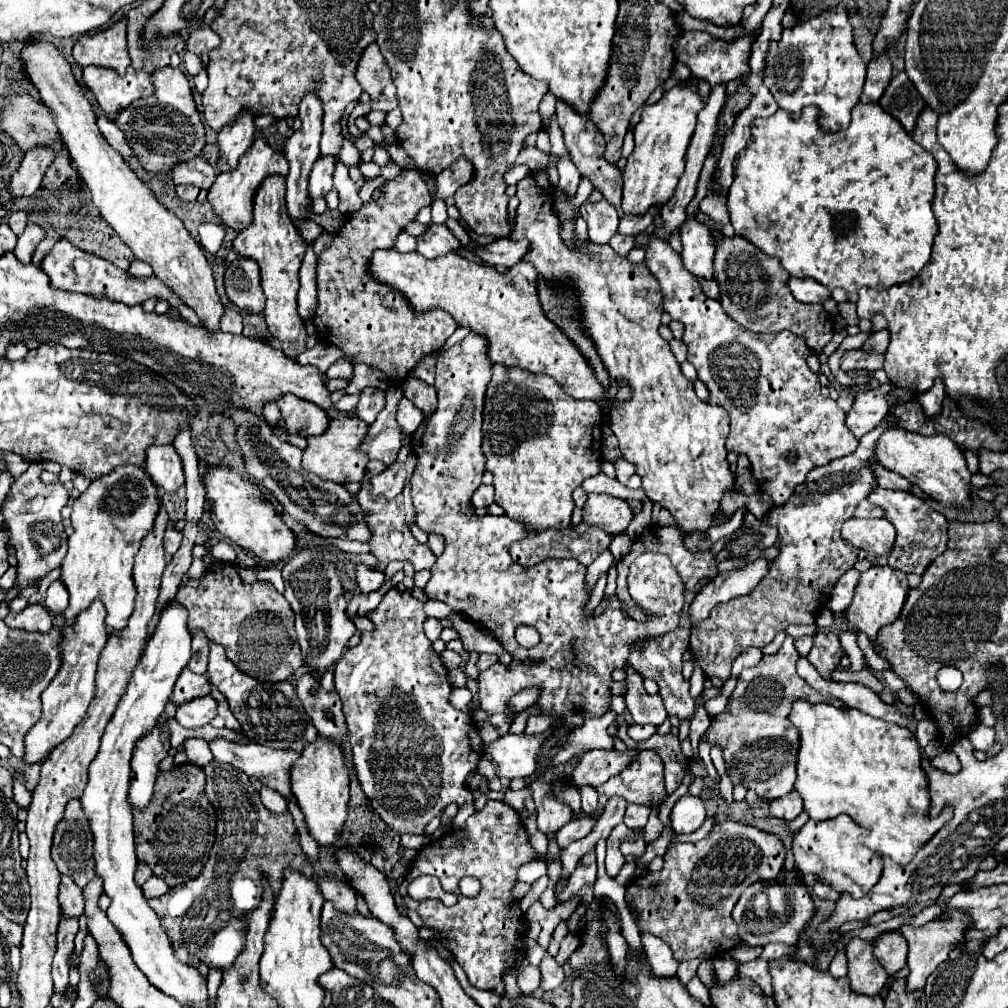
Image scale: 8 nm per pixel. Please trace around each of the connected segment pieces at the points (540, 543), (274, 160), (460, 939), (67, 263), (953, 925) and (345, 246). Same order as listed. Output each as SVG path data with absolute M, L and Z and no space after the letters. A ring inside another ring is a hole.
M572 524L570 528L564 528L564 530L546 530L546 532L540 532L536 536L528 536L524 540L518 540L510 546L510 556L522 564L522 566L532 566L532 564L538 564L540 560L546 560L546 558L574 558L578 560L580 564L584 566L590 566L598 554L602 550L606 550L612 542L612 536L602 532L600 528L594 528L590 524Z
M256 138L252 148L242 156L238 168L234 172L218 174L218 180L208 192L208 202L212 206L212 212L216 218L220 218L220 224L226 228L232 228L236 232L244 230L250 220L252 220L252 210L254 210L254 196L258 192L258 186L268 178L268 176L286 176L288 164L286 158L270 148L264 138Z
M488 800L484 810L474 812L462 830L450 830L442 838L424 846L408 870L408 880L414 880L420 874L438 876L442 888L458 896L456 906L444 906L440 900L412 900L406 894L406 882L398 888L404 904L422 918L426 928L434 930L434 938L454 954L470 984L480 990L494 990L500 984L502 974L514 968L522 958L522 934L526 930L526 922L520 914L518 902L510 894L510 888L516 884L516 868L534 858L538 856L530 846L520 814L504 802ZM464 876L480 880L482 890L478 896L466 898L460 894L458 882Z
M66 238L58 240L58 242L54 244L54 248L44 256L42 268L44 268L44 272L50 276L54 288L70 290L70 292L82 292L82 294L94 294L94 296L104 296L104 298L110 298L110 300L116 300L116 302L122 302L122 304L128 304L128 306L140 304L140 302L152 298L152 296L156 296L156 298L168 300L170 306L176 306L186 322L190 322L190 324L200 324L198 316L194 316L194 310L188 308L188 306L186 306L162 280L158 280L156 276L150 276L150 278L134 278L134 276L130 276L128 272L124 272L124 270L120 270L118 266L114 266L112 262L102 260L100 256L90 256L88 252L82 252L78 246L70 244Z
M950 912L948 920L932 920L920 928L914 928L910 924L900 926L900 932L908 940L908 962L906 962L906 966L910 970L910 974L906 976L908 992L924 988L926 978L938 968L940 962L948 960L948 952L954 948L954 944L958 944L962 940L962 934L968 928L968 924L970 924L970 920L962 912Z
M404 170L394 180L386 182L376 202L370 200L368 206L362 206L358 212L350 214L342 230L332 240L332 244L318 256L318 308L314 314L318 340L338 346L344 352L344 356L350 358L352 364L368 364L370 368L384 372L384 376L394 384L404 384L408 374L418 366L418 360L438 350L448 340L448 336L458 328L454 318L448 316L448 312L444 310L418 314L414 308L410 308L408 300L398 290L378 284L366 270L372 252L378 248L390 248L394 244L396 234L400 234L402 228L416 218L420 208L430 204L432 194L422 174L418 170Z

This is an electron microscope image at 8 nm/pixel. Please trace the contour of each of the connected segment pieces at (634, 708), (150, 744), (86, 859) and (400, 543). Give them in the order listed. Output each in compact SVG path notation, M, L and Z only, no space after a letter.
M632 666L624 668L628 674L628 694L626 694L626 708L632 714L632 720L636 724L661 725L668 714L663 705L662 698L658 694L648 694L642 684L642 676L634 672Z
M164 724L164 730L158 726L144 736L132 754L132 782L130 782L130 794L128 804L132 810L142 810L150 804L154 794L156 776L160 772L160 762L166 758L170 748L170 732Z
M70 800L64 818L58 822L52 844L52 860L60 874L74 878L78 886L86 886L94 878L92 858L94 838L90 836L90 824L82 816L80 800Z
M366 474L364 480L362 480L362 488L358 490L356 498L358 498L358 504L366 516L366 526L370 528L372 532L372 538L370 538L370 554L378 560L376 564L376 570L384 570L392 560L408 560L412 562L414 570L424 570L424 568L432 568L434 562L436 562L436 556L430 552L428 546L422 546L416 542L416 538L410 534L410 528L406 526L406 520L404 520L404 504L402 504L402 496L394 498L394 500L386 500L384 496L378 496L378 498L372 498L370 496L370 476Z

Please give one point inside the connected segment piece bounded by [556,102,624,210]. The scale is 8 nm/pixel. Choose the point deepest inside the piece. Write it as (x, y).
(585, 144)

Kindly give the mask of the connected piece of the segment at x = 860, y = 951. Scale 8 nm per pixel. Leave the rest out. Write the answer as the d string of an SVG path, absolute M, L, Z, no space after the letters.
M858 938L850 940L846 946L846 958L850 988L858 994L878 996L886 982L886 972L880 968L878 960L872 954L872 942Z

